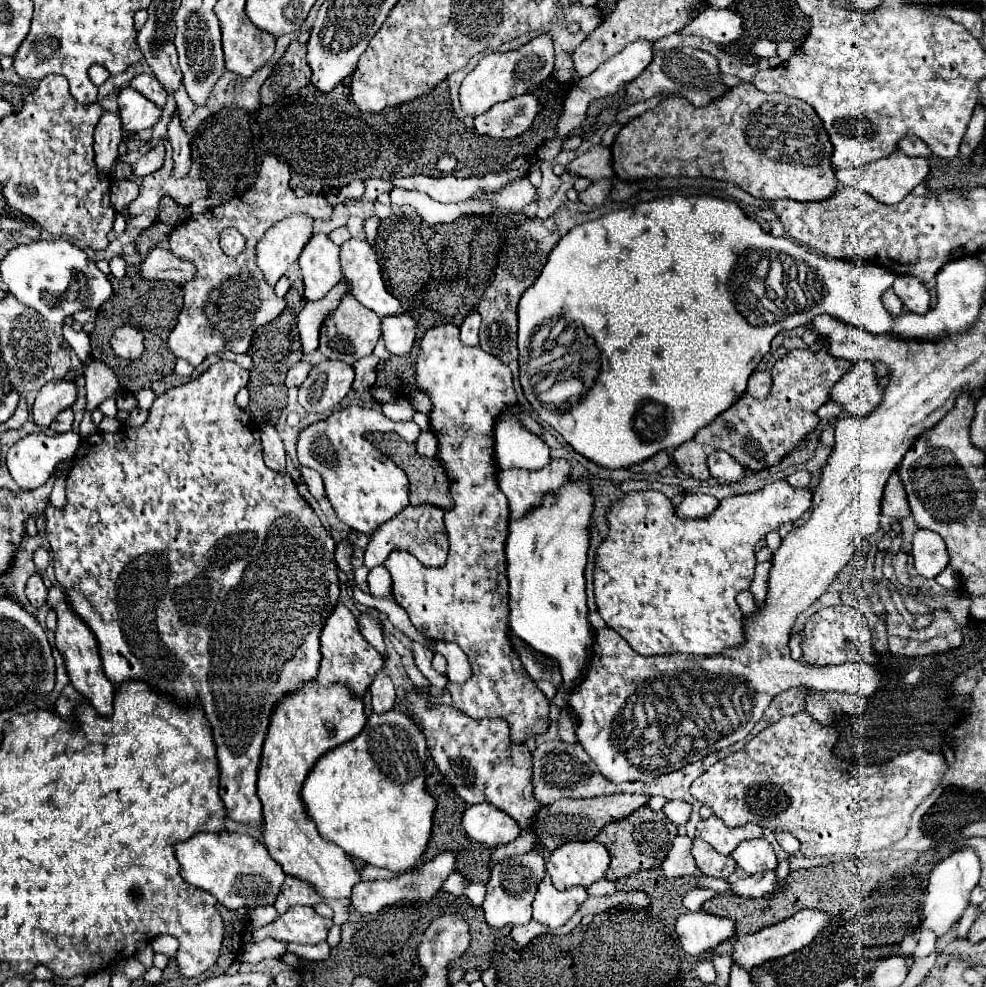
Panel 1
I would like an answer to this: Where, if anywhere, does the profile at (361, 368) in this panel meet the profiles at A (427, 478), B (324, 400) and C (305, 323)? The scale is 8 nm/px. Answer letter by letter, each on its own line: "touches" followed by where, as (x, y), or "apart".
A: apart
B: touches (353, 377)
C: apart

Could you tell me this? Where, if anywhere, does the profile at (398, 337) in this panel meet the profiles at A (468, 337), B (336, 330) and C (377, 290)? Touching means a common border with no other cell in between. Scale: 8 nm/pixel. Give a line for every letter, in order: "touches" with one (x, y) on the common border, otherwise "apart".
A: apart
B: touches (380, 329)
C: touches (391, 314)

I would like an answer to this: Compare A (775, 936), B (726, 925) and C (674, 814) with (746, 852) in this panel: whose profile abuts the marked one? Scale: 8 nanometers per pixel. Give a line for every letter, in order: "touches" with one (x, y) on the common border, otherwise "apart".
A: apart
B: apart
C: apart

